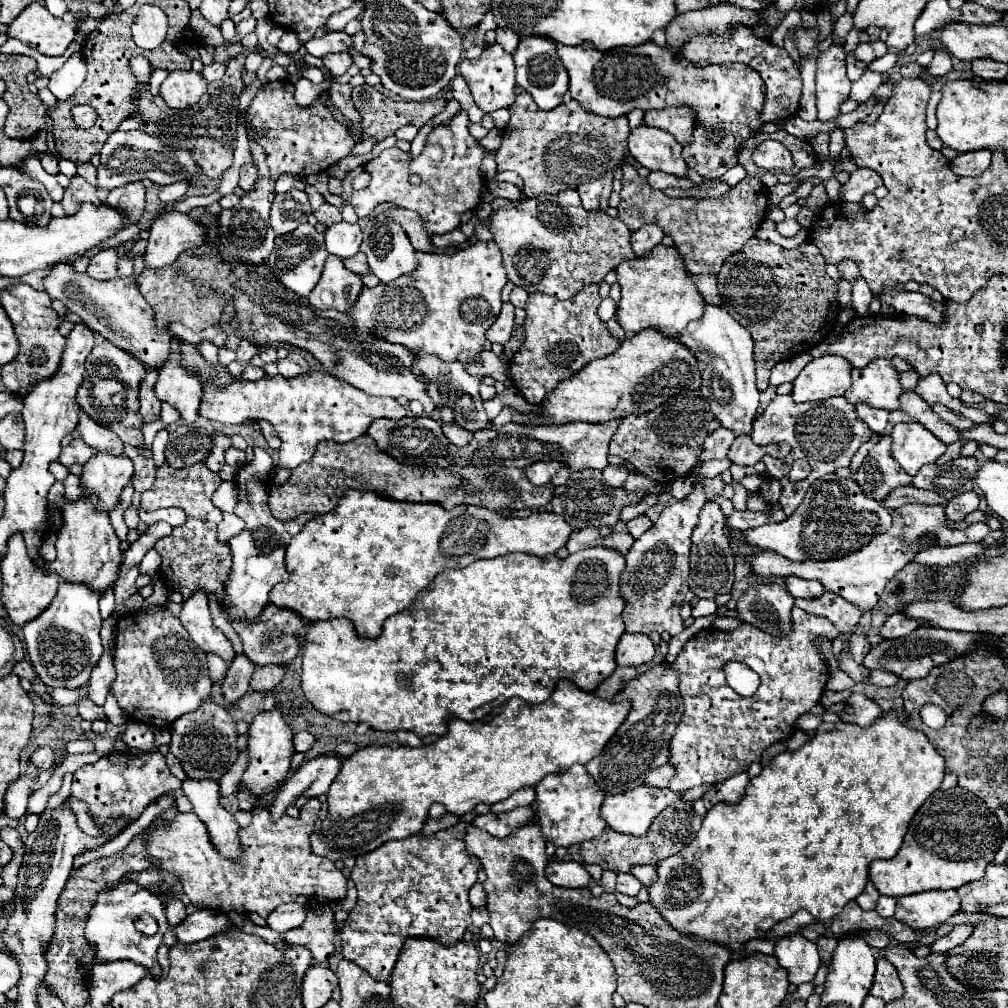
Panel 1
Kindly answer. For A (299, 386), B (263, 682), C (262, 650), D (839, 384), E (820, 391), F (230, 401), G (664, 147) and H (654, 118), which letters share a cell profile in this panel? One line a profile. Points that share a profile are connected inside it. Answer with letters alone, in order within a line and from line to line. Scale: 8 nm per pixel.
A F
B
C
D E
G
H

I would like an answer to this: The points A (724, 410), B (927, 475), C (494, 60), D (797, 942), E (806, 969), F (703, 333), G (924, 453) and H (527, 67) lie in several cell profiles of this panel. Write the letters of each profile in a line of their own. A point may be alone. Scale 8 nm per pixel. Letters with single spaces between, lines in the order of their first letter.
A F
B
C
D E
G
H

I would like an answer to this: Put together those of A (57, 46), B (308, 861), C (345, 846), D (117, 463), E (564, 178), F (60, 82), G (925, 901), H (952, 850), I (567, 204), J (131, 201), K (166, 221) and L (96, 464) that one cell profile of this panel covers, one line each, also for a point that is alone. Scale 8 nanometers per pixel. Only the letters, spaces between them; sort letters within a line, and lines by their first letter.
A
B
C
D L
E
F
G
H
I
J
K

